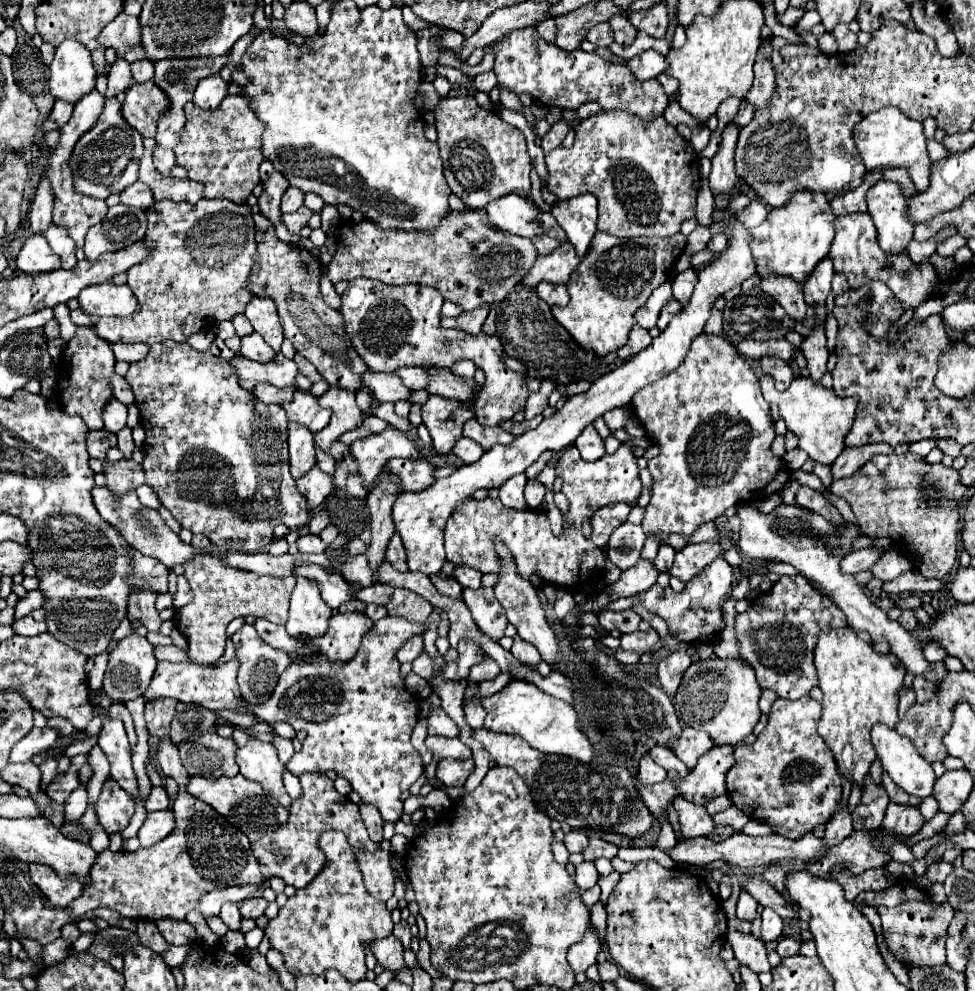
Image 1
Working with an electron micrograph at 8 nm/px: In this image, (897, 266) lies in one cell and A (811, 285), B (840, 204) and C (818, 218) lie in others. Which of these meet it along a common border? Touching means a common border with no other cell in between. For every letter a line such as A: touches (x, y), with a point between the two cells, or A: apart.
A: touches (832, 264)
B: touches (851, 213)
C: touches (834, 236)

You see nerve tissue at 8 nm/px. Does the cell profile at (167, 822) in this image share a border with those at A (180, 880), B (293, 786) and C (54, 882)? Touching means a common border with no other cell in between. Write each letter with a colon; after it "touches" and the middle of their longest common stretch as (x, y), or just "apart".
A: touches (167, 835)
B: apart
C: apart

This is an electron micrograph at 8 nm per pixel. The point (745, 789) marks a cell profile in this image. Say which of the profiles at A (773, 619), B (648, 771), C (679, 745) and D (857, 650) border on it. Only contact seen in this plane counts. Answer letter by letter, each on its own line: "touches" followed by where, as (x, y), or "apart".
A: touches (792, 699)
B: apart
C: apart
D: touches (825, 741)

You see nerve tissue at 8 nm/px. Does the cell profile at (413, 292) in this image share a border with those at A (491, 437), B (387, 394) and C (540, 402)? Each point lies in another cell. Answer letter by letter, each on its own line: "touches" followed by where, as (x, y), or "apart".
A: touches (486, 425)
B: touches (381, 371)
C: touches (526, 401)

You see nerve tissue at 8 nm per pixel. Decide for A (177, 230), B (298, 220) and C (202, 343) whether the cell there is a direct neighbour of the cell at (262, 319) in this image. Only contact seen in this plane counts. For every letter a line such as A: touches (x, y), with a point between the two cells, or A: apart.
A: touches (247, 304)
B: apart
C: apart

